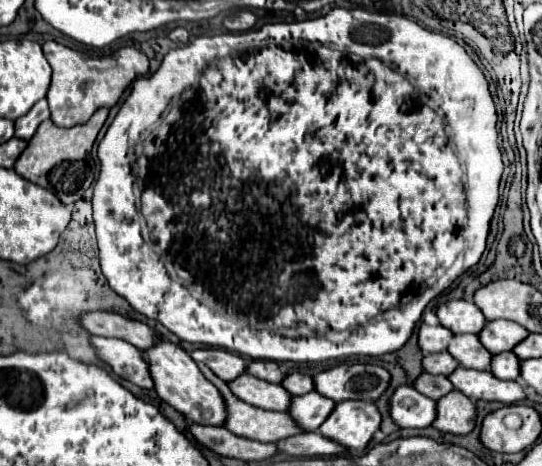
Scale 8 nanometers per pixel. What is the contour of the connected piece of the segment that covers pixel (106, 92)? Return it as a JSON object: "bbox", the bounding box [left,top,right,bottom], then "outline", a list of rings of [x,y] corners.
{"bbox":[42,41,148,127],"outline":[[[46,41],[42,45],[44,55],[52,67],[52,83],[48,89],[48,105],[50,105],[50,113],[52,113],[52,121],[58,127],[72,127],[72,125],[82,125],[88,121],[88,117],[92,117],[92,113],[100,107],[112,107],[118,103],[120,95],[124,93],[124,89],[136,79],[148,73],[148,57],[134,49],[134,47],[122,47],[118,49],[112,57],[108,57],[106,61],[100,61],[102,67],[98,67],[98,71],[92,75],[88,61],[84,59],[82,53],[64,47],[56,41]]]}

